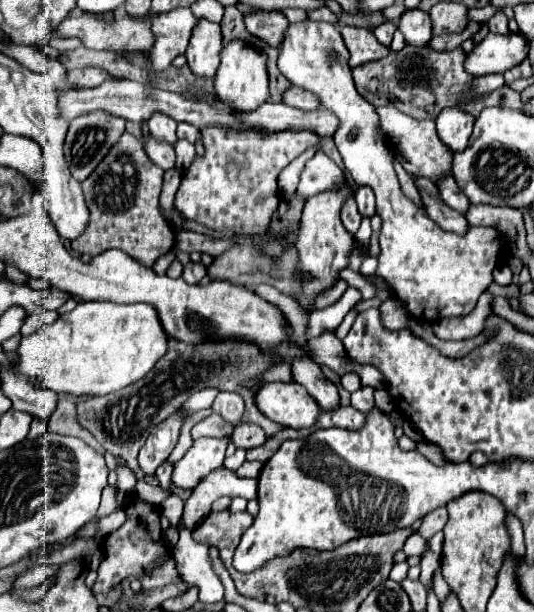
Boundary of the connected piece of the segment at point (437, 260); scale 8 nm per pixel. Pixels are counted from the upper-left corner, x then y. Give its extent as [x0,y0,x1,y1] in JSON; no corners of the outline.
[279,21,505,321]

